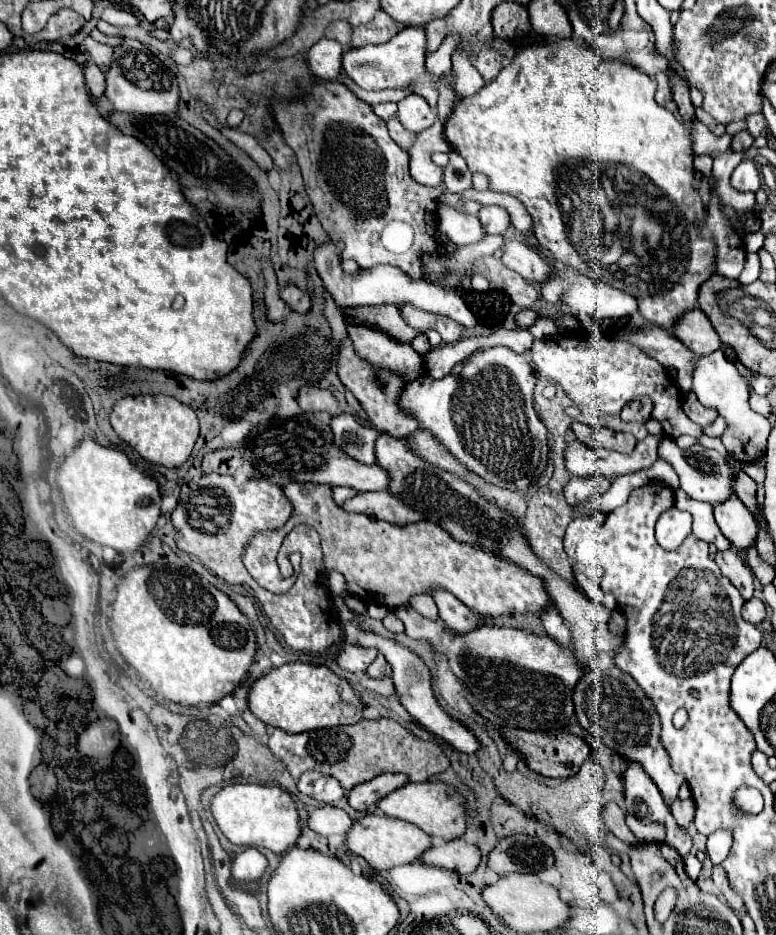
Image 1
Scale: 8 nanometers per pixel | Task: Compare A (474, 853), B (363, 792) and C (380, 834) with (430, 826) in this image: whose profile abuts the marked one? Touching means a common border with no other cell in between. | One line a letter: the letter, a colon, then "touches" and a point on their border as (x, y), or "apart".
A: touches (450, 840)
B: touches (389, 793)
C: touches (407, 822)

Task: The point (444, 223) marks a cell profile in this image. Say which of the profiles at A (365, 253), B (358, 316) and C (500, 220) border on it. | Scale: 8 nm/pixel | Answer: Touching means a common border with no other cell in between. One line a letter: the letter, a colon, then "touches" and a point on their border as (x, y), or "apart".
A: touches (436, 215)
B: apart
C: touches (480, 223)

